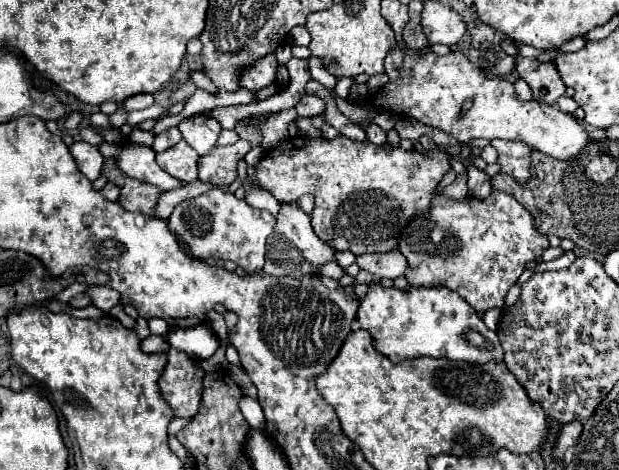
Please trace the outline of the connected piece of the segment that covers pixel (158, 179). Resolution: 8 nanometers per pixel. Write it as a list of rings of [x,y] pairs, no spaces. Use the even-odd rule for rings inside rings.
[[[103,142],[99,146],[101,154],[107,160],[115,160],[119,170],[123,170],[125,176],[135,178],[135,180],[143,180],[149,182],[153,186],[159,186],[163,192],[173,190],[183,186],[179,180],[175,180],[173,176],[169,176],[167,172],[163,172],[157,162],[155,162],[155,152],[149,146],[141,146],[141,144],[107,144]]]

